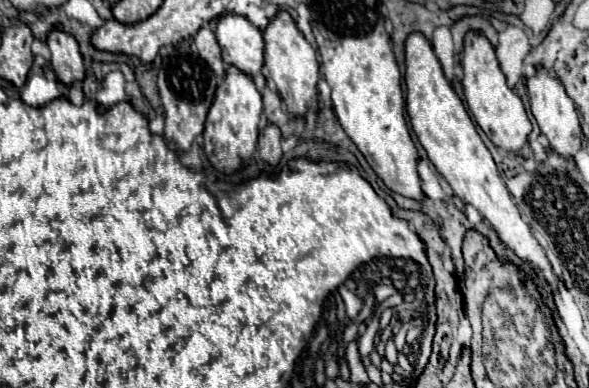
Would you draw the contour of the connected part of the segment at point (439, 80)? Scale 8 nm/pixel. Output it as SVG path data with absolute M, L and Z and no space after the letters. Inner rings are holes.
M409 35L409 39L405 41L405 85L407 85L407 115L431 163L447 179L455 195L459 195L465 203L477 207L477 211L491 223L491 227L505 241L505 245L513 249L521 259L531 263L539 271L539 277L545 279L547 287L551 289L553 269L549 265L549 259L545 257L543 249L531 235L527 223L521 219L519 209L511 201L509 191L499 177L497 165L489 149L481 141L473 121L469 119L467 109L453 91L451 83L447 81L441 63L431 43L425 39L425 35Z

